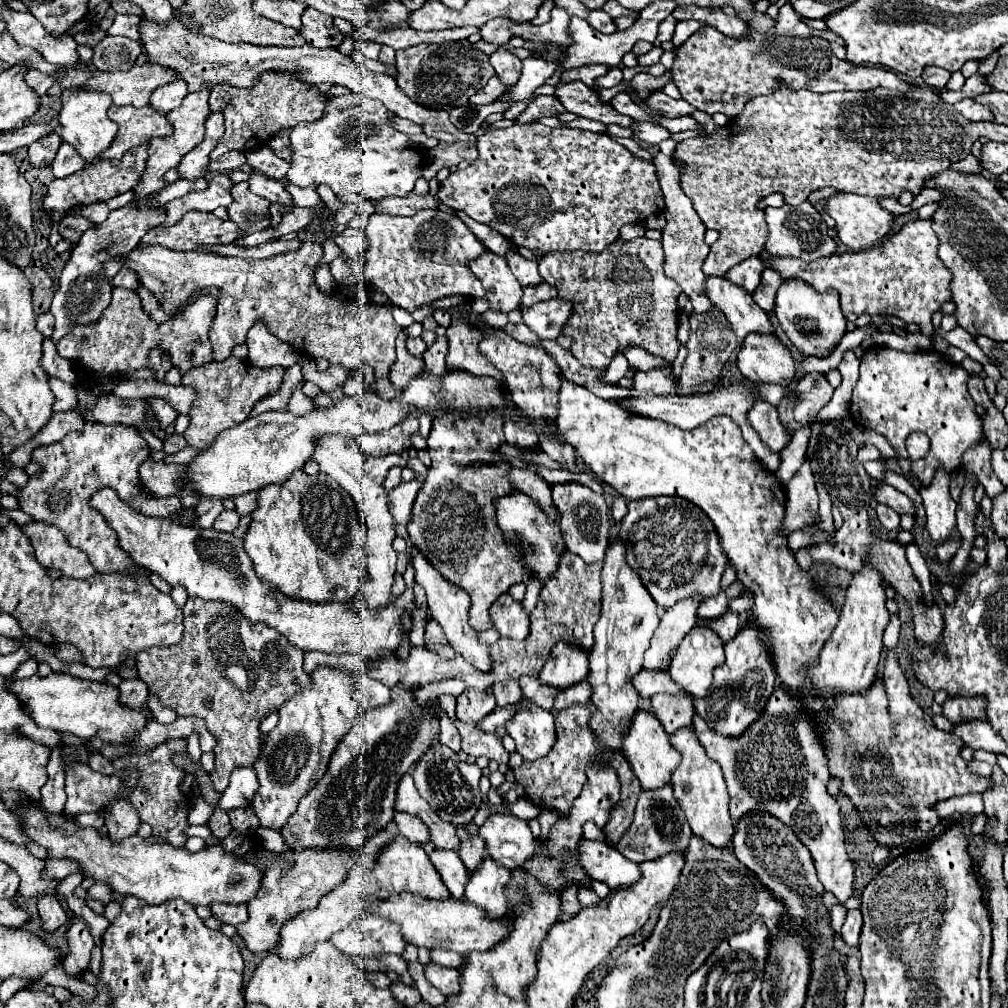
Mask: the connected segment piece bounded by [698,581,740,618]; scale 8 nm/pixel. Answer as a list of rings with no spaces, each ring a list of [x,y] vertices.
[[[734,581],[726,591],[705,599],[698,608],[698,615],[713,618],[724,614],[727,611],[729,601],[734,597],[738,597],[738,593],[740,593],[740,585],[738,585],[738,581]]]

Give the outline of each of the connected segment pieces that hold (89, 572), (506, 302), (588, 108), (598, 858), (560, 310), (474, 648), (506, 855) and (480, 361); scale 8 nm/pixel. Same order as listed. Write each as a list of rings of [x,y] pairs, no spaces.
[[[30,523],[24,527],[32,541],[36,559],[44,569],[58,569],[66,577],[88,579],[96,573],[88,555],[68,543],[62,531],[48,523]]]
[[[486,251],[484,255],[480,255],[478,259],[474,259],[470,263],[470,269],[482,281],[492,309],[508,313],[512,309],[520,307],[522,287],[514,279],[514,275],[502,255]]]
[[[580,81],[560,83],[556,87],[554,95],[558,95],[560,103],[564,103],[564,109],[568,113],[574,113],[578,117],[596,119],[596,121],[602,121],[606,125],[610,125],[610,123],[618,123],[618,125],[624,125],[624,127],[632,125],[632,117],[616,113],[614,107],[600,103],[596,93]]]
[[[584,839],[578,861],[592,879],[604,881],[610,889],[632,885],[642,875],[638,863],[626,859],[618,849],[604,841]]]
[[[560,297],[550,299],[546,303],[536,303],[534,307],[522,307],[524,323],[540,339],[558,339],[572,311],[574,311],[574,303]]]
[[[414,549],[414,559],[412,565],[416,569],[416,583],[420,583],[426,589],[426,597],[428,597],[428,607],[430,607],[430,615],[432,619],[436,619],[440,623],[440,627],[444,629],[444,635],[448,639],[448,643],[452,645],[452,649],[462,655],[468,663],[472,663],[478,671],[482,673],[490,673],[492,671],[492,657],[490,657],[490,649],[486,645],[482,645],[478,641],[478,631],[474,631],[468,623],[468,609],[470,609],[470,597],[460,589],[454,587],[452,583],[448,583],[446,579],[442,579],[438,575],[438,571],[434,571],[434,567],[430,563],[426,563],[426,559],[422,557],[422,553],[418,549]]]
[[[512,813],[490,815],[478,833],[484,837],[490,857],[510,871],[534,855],[536,841],[528,823]]]
[[[450,307],[452,323],[446,329],[448,339],[448,355],[446,367],[448,371],[468,371],[476,377],[492,377],[498,381],[502,391],[506,391],[506,379],[502,371],[498,371],[478,349],[478,343],[486,337],[482,331],[472,329],[470,317],[462,317],[458,307]]]

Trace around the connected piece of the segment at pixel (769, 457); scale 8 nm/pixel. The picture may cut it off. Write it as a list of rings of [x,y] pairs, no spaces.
[[[736,381],[732,385],[718,385],[716,391],[712,393],[706,393],[706,395],[698,395],[698,393],[686,393],[686,395],[670,395],[670,397],[658,397],[658,395],[640,395],[640,397],[634,397],[634,399],[628,399],[624,401],[624,409],[628,411],[636,411],[640,413],[642,417],[650,417],[650,419],[660,419],[660,421],[666,421],[670,425],[676,425],[680,429],[694,429],[702,423],[706,423],[708,419],[716,417],[716,415],[726,415],[730,419],[734,419],[738,423],[738,427],[742,429],[742,437],[746,439],[746,443],[750,443],[750,447],[754,449],[756,457],[766,465],[768,471],[778,471],[780,467],[780,455],[776,455],[774,451],[770,451],[770,447],[766,447],[762,443],[762,439],[758,437],[758,433],[752,429],[752,425],[748,423],[748,411],[752,409],[756,401],[756,395],[750,393],[750,389],[744,387],[744,383]]]

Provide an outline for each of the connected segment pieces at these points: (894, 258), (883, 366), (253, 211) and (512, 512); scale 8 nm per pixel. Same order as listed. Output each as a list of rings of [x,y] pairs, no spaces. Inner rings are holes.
[[[914,219],[906,223],[898,233],[884,239],[882,245],[860,253],[832,255],[830,259],[818,259],[806,263],[802,259],[772,259],[770,269],[774,269],[782,281],[802,279],[816,291],[836,289],[840,293],[844,315],[894,315],[904,323],[916,323],[918,331],[926,337],[934,335],[932,313],[940,309],[942,303],[950,301],[950,271],[942,265],[938,257],[938,237],[932,231],[932,221]]]
[[[872,347],[864,351],[860,361],[860,379],[854,387],[850,415],[858,425],[884,435],[894,451],[906,453],[904,441],[910,433],[926,433],[930,437],[930,453],[912,461],[912,471],[922,487],[928,487],[940,465],[952,473],[960,467],[962,453],[982,439],[982,419],[974,413],[976,403],[966,383],[968,373],[936,351],[904,353]]]
[[[246,181],[242,183],[234,183],[230,187],[232,193],[232,203],[228,207],[228,215],[230,219],[234,219],[242,229],[244,235],[254,233],[254,231],[262,231],[262,227],[270,227],[270,217],[268,217],[268,201],[262,199],[260,195],[250,193],[250,189],[246,187]],[[246,215],[264,215],[262,223],[250,223],[246,219]]]
[[[520,491],[496,501],[496,517],[498,517],[498,527],[502,529],[506,539],[518,537],[522,541],[526,563],[534,569],[534,575],[538,575],[540,581],[546,583],[548,573],[554,571],[554,567],[558,567],[558,559],[566,553],[564,539],[560,535],[560,525],[558,525],[560,521],[550,523],[546,513],[540,509],[540,505],[532,497],[520,493]]]

